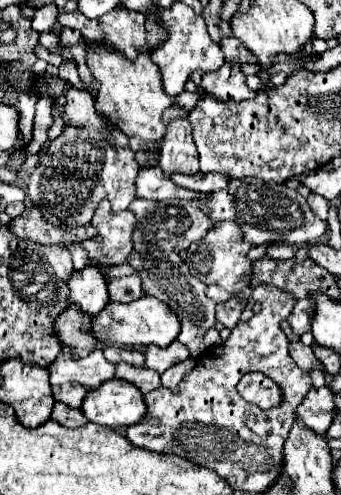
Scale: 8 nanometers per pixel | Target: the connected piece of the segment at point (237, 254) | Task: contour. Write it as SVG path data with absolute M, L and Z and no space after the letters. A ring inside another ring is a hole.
M221 221L201 241L189 245L185 263L189 267L189 273L209 287L207 297L213 299L215 303L223 303L231 299L235 293L239 293L251 279L253 265L247 259L247 253L251 247L253 247L251 243L243 241L243 231L239 225L235 225L235 221Z

